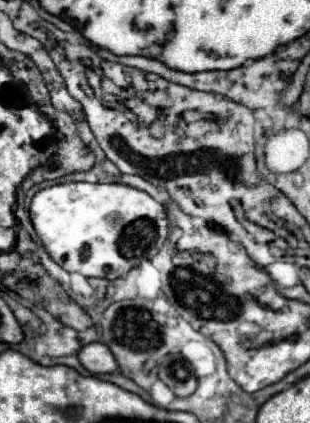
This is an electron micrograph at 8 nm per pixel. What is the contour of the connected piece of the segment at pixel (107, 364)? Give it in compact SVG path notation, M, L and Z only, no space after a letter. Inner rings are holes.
M89 343L89 345L81 347L79 353L77 353L77 357L79 357L81 365L87 371L95 373L95 375L113 373L113 371L119 369L117 363L115 363L115 357L109 351L109 347L103 345L103 343Z

